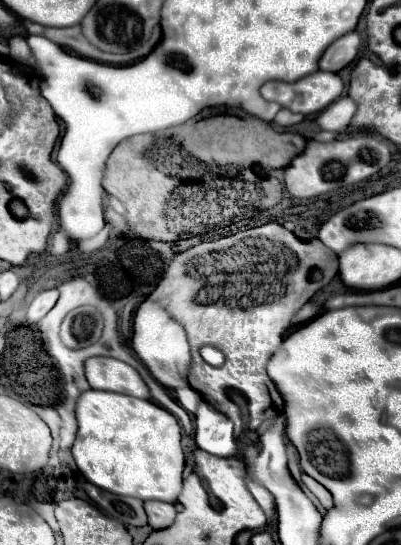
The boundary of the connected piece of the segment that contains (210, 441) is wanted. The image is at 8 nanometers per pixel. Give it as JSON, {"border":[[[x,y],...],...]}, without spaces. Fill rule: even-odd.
{"border":[[[207,402],[195,412],[195,444],[215,456],[239,456],[231,420]]]}

